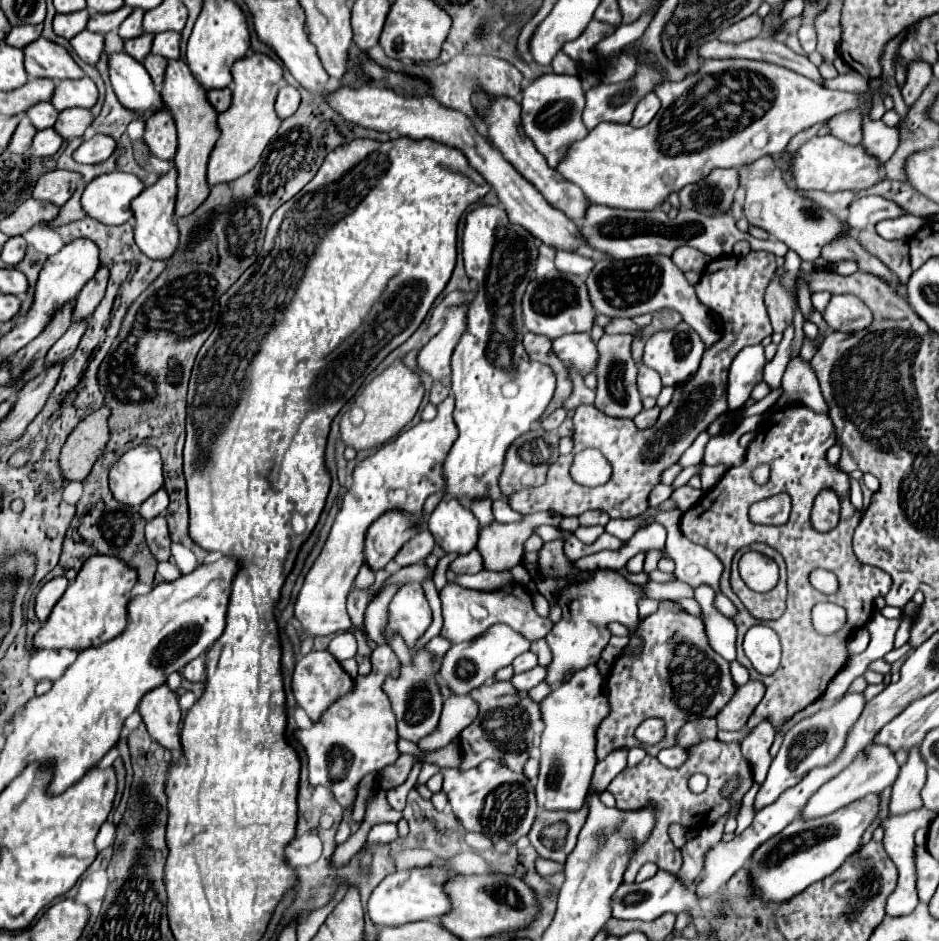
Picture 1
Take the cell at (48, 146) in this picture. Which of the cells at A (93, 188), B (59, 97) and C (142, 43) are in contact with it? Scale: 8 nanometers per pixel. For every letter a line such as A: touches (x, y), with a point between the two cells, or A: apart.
A: apart
B: apart
C: apart

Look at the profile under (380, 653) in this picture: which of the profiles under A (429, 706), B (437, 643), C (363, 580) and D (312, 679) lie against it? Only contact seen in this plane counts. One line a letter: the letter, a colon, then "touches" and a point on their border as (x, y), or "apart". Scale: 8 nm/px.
A: touches (389, 698)
B: apart
C: apart
D: touches (335, 700)

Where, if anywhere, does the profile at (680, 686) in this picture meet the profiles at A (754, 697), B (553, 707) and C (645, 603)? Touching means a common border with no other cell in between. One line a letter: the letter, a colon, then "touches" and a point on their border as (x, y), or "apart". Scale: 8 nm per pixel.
A: touches (726, 703)
B: touches (603, 718)
C: touches (654, 611)

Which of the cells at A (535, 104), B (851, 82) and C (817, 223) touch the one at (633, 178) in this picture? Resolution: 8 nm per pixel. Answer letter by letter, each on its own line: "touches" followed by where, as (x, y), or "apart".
A: touches (570, 145)
B: touches (841, 90)
C: touches (753, 160)

